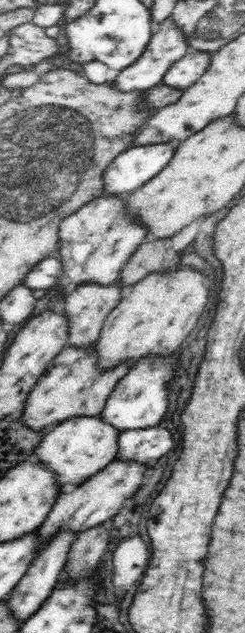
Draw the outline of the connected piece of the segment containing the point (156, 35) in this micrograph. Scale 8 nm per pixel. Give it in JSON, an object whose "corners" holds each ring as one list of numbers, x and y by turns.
{"corners":[[171,17,162,20,157,25,156,31,152,34,152,38,146,50,141,54,140,58,120,71,118,76,113,80,115,87,122,92,139,92,139,90,145,91,156,85,160,85,163,82,164,76,167,71,178,61,180,58,186,56,189,52,188,39,182,35,182,31,178,29,178,25,173,23]]}

